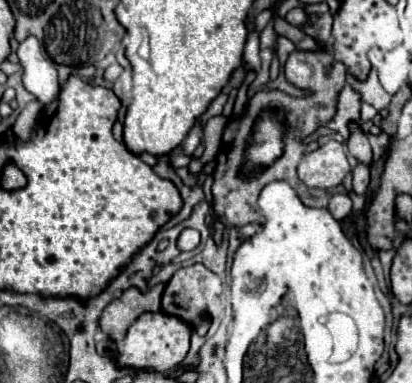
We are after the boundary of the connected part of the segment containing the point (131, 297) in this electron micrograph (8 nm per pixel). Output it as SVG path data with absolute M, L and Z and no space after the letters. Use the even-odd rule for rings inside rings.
M155 284L147 292L141 292L139 288L129 288L125 290L119 298L115 298L101 316L101 328L103 332L119 342L127 326L135 322L135 318L143 312L159 312L161 310L161 296L163 296L165 284Z

